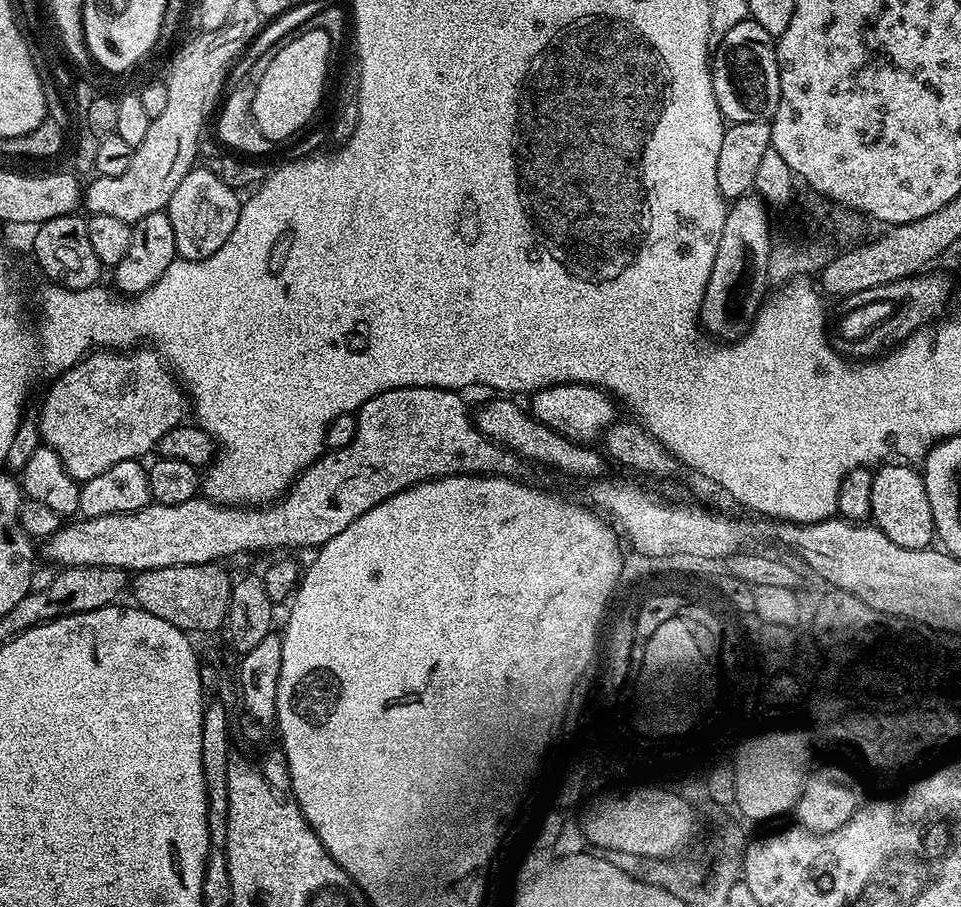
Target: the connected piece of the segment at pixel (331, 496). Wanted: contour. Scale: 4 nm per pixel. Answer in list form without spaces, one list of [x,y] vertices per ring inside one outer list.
[[[391,388],[385,392],[380,392],[377,396],[371,396],[360,411],[355,413],[356,433],[354,438],[346,446],[335,450],[325,451],[316,457],[314,463],[308,465],[295,480],[292,487],[280,497],[279,500],[271,501],[267,506],[233,506],[231,504],[217,504],[207,498],[197,498],[178,502],[178,506],[162,506],[155,502],[149,502],[144,508],[139,508],[133,512],[119,512],[118,514],[106,514],[105,516],[90,516],[87,518],[76,518],[71,522],[65,523],[59,530],[51,533],[48,545],[44,552],[53,565],[73,568],[74,566],[110,566],[111,568],[122,568],[129,574],[154,570],[155,568],[165,568],[175,564],[210,564],[222,562],[225,556],[232,552],[256,552],[260,548],[309,548],[315,550],[321,544],[325,544],[334,534],[342,534],[354,518],[366,514],[376,504],[380,504],[386,498],[398,494],[409,484],[418,484],[421,480],[431,480],[437,476],[455,476],[457,472],[471,472],[473,474],[512,474],[515,473],[518,457],[516,453],[508,451],[507,448],[498,445],[493,440],[488,440],[476,428],[476,421],[470,415],[470,408],[464,405],[464,400],[459,391],[450,388]]]

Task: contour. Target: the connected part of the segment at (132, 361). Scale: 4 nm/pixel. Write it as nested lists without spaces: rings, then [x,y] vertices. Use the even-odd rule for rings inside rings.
[[[148,346],[131,350],[93,350],[51,381],[44,405],[40,408],[38,423],[40,438],[62,458],[62,466],[78,482],[96,478],[102,470],[118,462],[140,460],[155,449],[166,430],[175,428],[186,416],[186,393],[171,368],[159,352]]]

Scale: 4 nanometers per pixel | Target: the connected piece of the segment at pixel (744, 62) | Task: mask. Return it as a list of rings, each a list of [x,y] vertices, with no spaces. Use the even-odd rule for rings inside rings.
[[[749,18],[738,22],[734,30],[726,30],[717,44],[710,56],[712,85],[725,121],[737,124],[771,118],[780,101],[780,71],[773,36]]]

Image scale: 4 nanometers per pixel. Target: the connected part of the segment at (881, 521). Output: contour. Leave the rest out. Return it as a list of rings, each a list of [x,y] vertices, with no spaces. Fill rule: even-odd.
[[[884,462],[873,471],[870,506],[875,527],[881,528],[894,542],[907,548],[926,548],[936,536],[930,498],[926,498],[924,477],[911,463]]]

